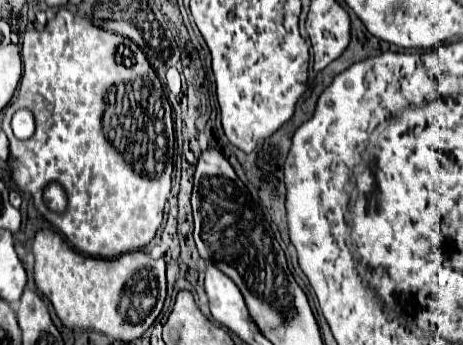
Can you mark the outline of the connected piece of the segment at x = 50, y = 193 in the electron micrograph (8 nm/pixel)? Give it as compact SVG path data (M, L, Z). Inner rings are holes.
M58 182L50 183L44 190L43 199L48 208L56 214L64 214L68 206L66 190Z

